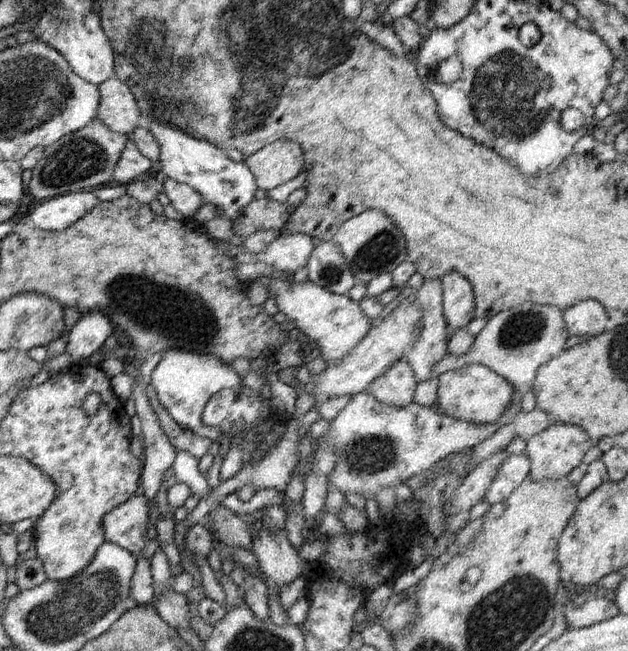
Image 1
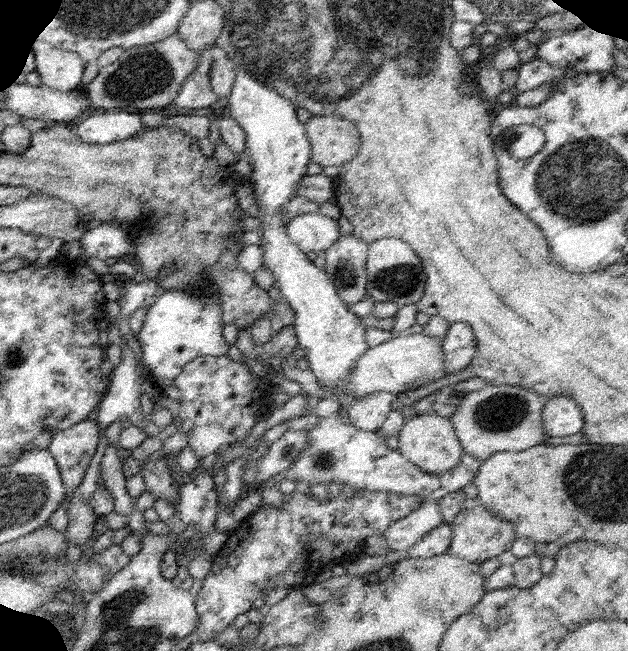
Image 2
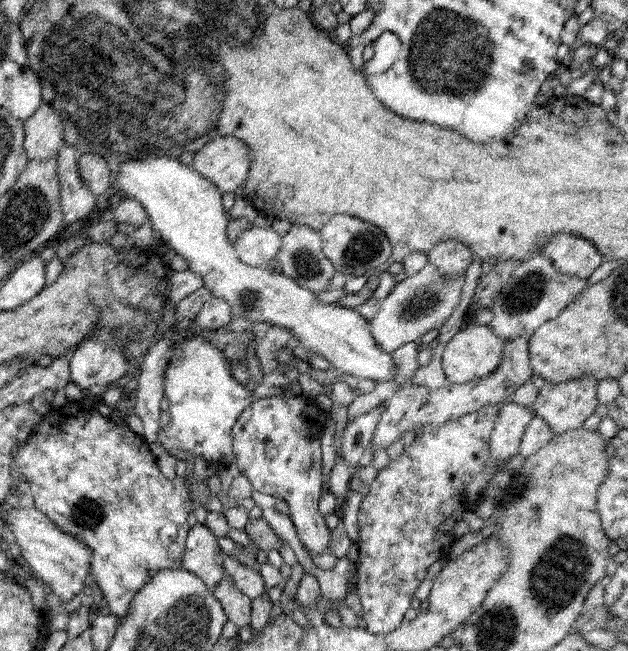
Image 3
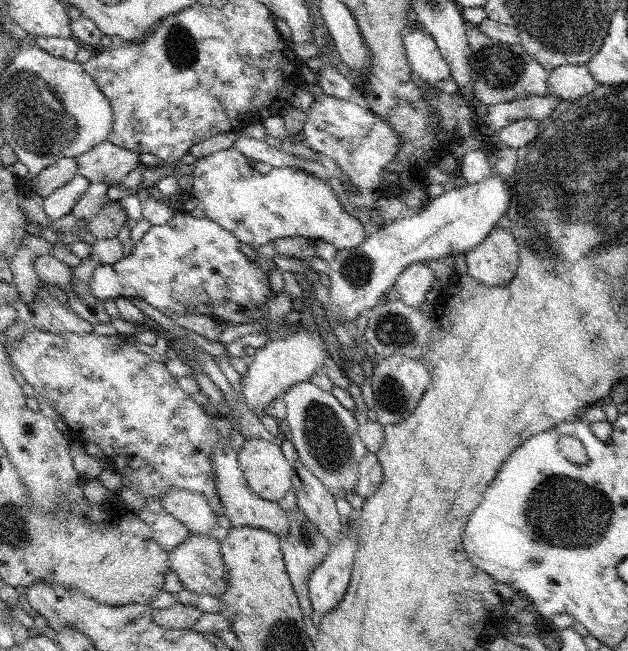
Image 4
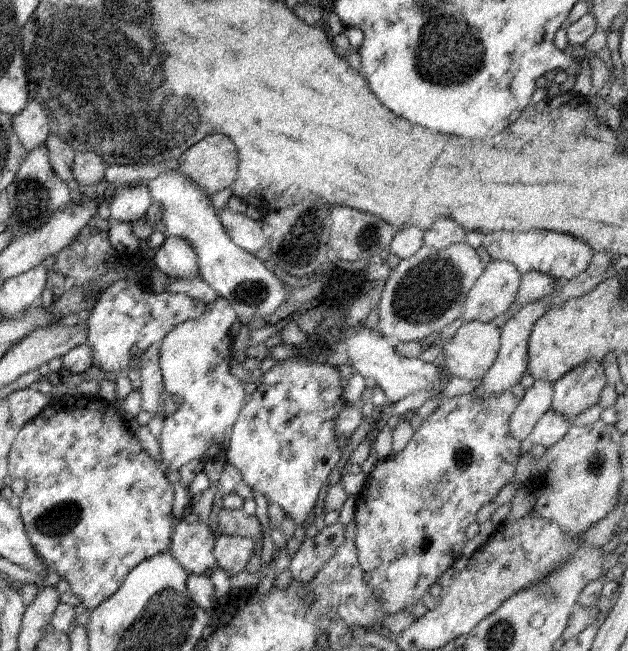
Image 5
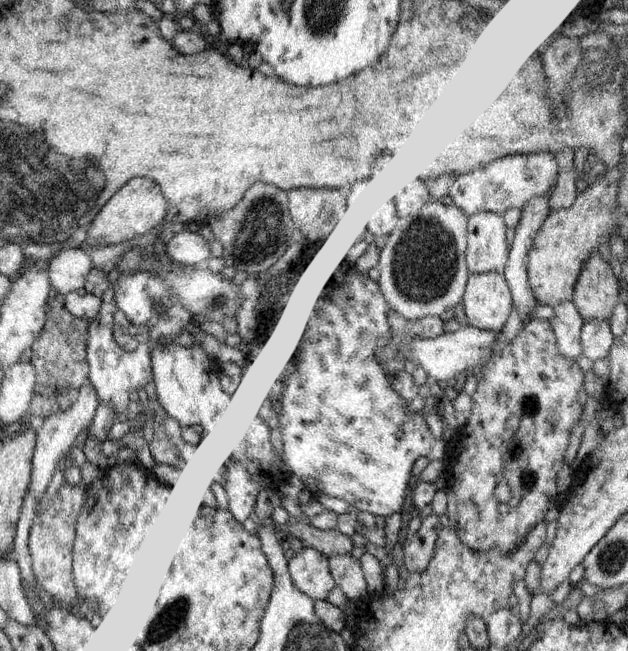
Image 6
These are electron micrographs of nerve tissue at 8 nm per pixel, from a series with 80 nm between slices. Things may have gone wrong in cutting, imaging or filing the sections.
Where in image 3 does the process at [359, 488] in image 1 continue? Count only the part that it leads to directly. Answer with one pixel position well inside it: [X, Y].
[414, 407]

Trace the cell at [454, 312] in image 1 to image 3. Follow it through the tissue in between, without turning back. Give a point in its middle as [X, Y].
[453, 258]

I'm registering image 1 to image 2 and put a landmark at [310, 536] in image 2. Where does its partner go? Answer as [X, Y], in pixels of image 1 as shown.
[389, 534]

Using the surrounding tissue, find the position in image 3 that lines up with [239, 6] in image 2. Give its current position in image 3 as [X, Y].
[77, 99]

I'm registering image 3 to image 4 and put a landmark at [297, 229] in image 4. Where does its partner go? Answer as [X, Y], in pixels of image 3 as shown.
[218, 361]

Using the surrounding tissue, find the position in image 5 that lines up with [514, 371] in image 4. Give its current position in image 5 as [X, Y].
[316, 124]

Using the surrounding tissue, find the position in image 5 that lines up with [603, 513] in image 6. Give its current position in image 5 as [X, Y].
[503, 588]

